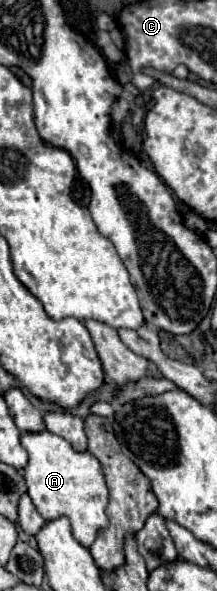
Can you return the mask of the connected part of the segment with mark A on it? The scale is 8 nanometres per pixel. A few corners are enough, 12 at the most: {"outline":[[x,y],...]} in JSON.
{"outline":[[49,430],[21,434],[23,478],[45,520],[89,548],[105,514],[99,460]]}

